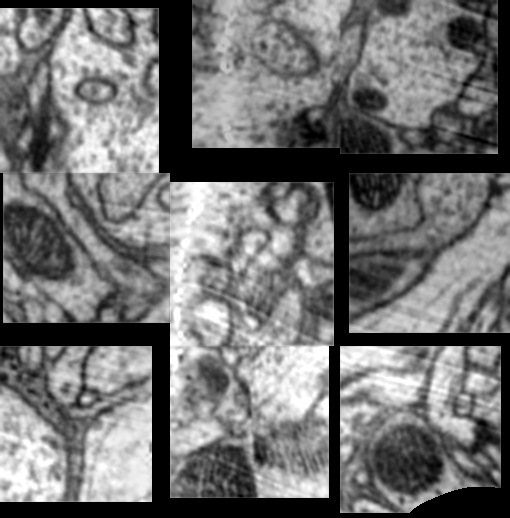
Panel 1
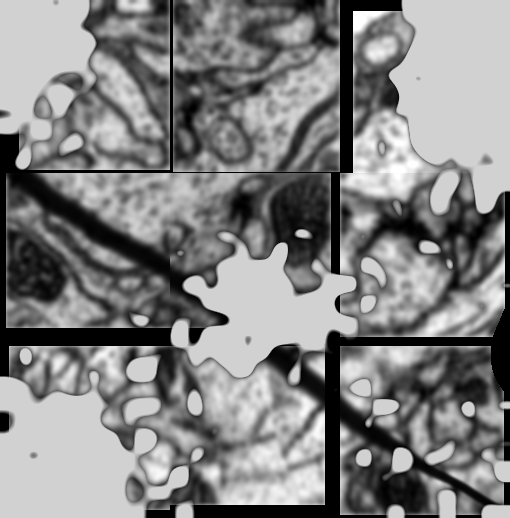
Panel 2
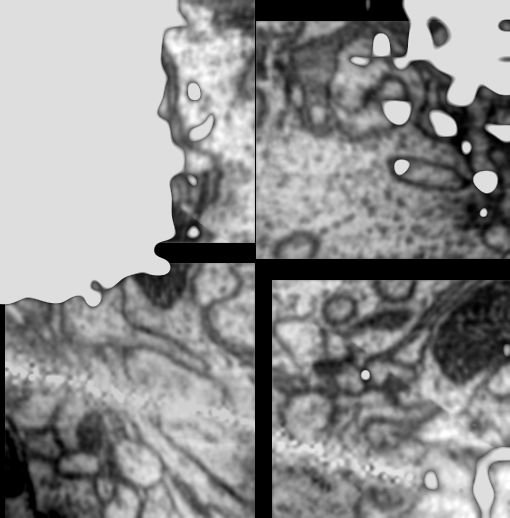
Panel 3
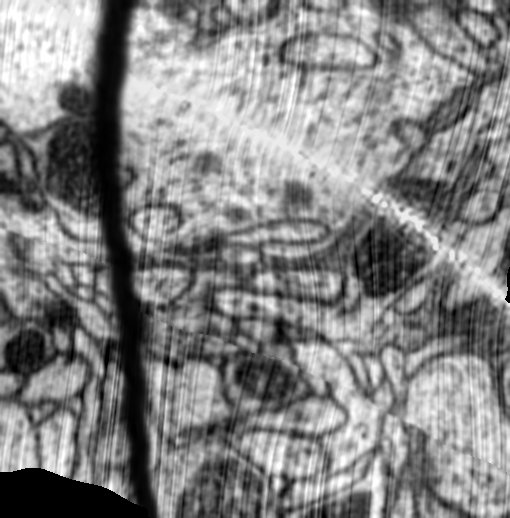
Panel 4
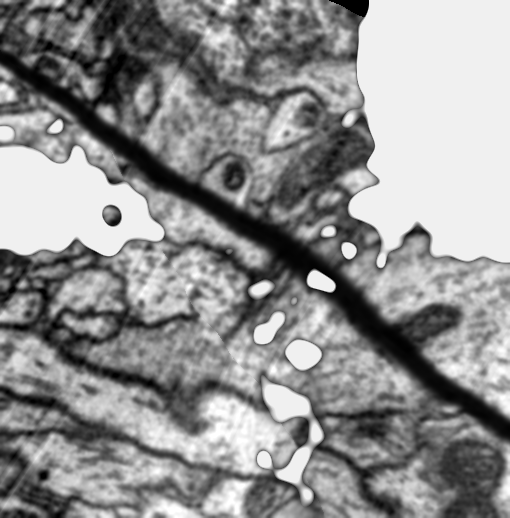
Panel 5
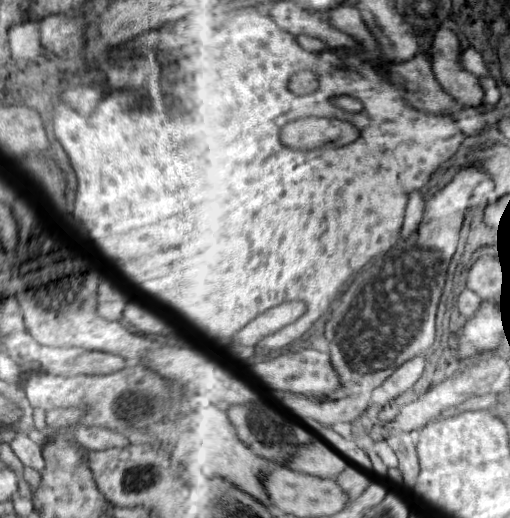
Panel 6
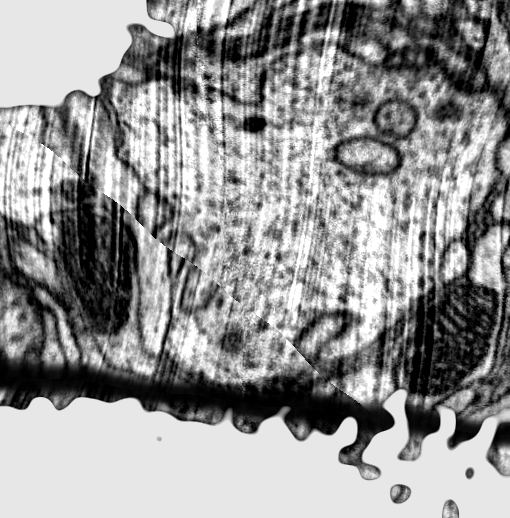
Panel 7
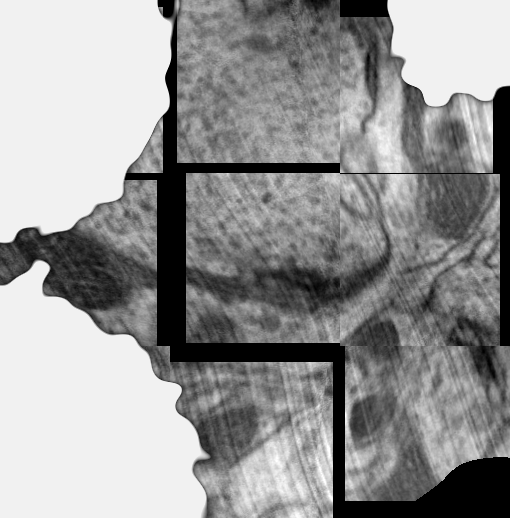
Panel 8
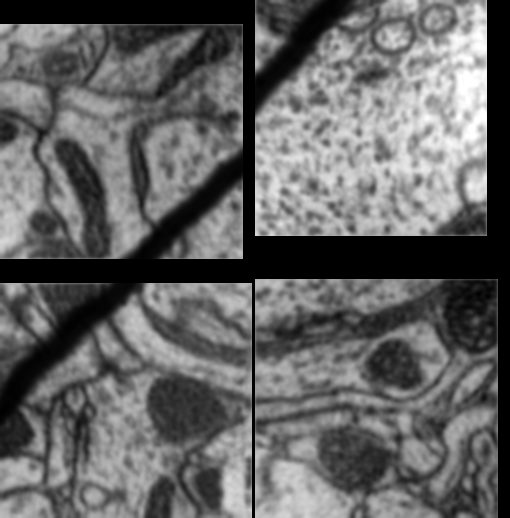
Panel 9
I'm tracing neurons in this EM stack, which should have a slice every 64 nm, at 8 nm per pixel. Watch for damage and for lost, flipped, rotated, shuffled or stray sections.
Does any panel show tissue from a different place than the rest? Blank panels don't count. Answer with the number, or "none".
5

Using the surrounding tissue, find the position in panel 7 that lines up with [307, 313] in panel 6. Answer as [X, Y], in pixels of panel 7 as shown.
[367, 326]

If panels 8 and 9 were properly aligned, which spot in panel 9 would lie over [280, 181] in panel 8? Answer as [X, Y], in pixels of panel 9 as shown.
[267, 193]

